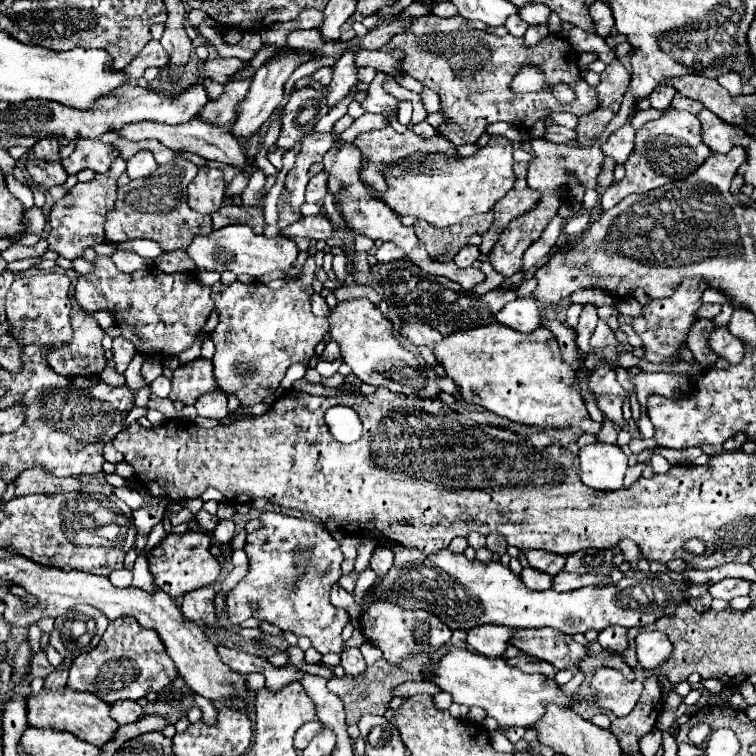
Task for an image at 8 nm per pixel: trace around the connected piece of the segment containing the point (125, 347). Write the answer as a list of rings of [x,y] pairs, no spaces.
[[[114,338],[114,342],[112,342],[112,358],[114,358],[114,364],[116,364],[118,372],[124,372],[128,368],[134,354],[136,354],[136,348],[134,348],[134,344],[130,344],[130,340]]]

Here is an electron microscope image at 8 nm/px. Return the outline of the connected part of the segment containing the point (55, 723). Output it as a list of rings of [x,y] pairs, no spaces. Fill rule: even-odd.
[[[68,686],[56,688],[56,690],[40,690],[34,696],[26,698],[26,710],[28,710],[28,726],[36,728],[54,728],[54,730],[66,730],[84,742],[90,742],[98,748],[102,748],[108,740],[112,740],[118,724],[110,718],[110,706],[92,694],[76,692]]]

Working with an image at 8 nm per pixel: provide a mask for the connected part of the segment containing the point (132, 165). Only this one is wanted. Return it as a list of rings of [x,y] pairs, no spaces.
[[[142,150],[142,152],[138,152],[136,156],[132,156],[132,158],[128,160],[126,172],[128,172],[130,180],[136,180],[136,178],[146,178],[146,176],[150,176],[156,168],[158,168],[158,164],[156,164],[154,156],[152,156],[148,150]]]

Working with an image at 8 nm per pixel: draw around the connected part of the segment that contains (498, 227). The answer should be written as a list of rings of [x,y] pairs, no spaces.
[[[526,162],[514,164],[514,173],[516,181],[512,190],[510,190],[502,200],[498,200],[498,204],[494,204],[494,224],[490,226],[490,230],[486,234],[482,234],[482,244],[478,246],[480,254],[488,254],[490,248],[494,248],[494,244],[498,242],[498,236],[508,228],[508,224],[512,220],[516,220],[518,216],[524,216],[526,212],[530,212],[530,208],[534,208],[534,204],[538,204],[541,194],[532,190],[527,185]]]

